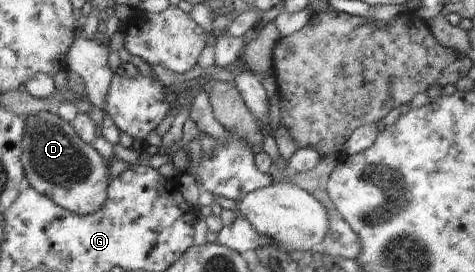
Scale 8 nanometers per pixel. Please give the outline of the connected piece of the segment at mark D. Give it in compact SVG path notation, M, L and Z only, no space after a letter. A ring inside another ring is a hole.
M46 110L26 116L21 144L21 162L28 186L75 214L92 215L104 205L112 181L110 168L114 155L109 158L109 163L105 163L92 146L82 141L70 122L60 118L56 111Z

